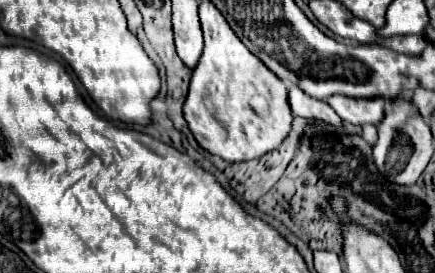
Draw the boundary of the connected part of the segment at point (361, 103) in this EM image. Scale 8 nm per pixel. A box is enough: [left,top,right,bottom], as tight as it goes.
[327,95,385,125]

